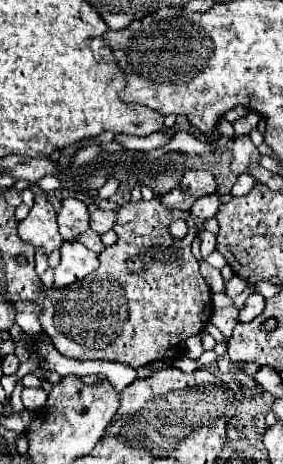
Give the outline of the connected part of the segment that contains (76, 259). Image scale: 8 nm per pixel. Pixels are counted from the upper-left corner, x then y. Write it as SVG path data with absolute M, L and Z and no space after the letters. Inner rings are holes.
M64 242L60 248L60 264L54 268L54 290L66 288L98 268L98 256L80 242Z

